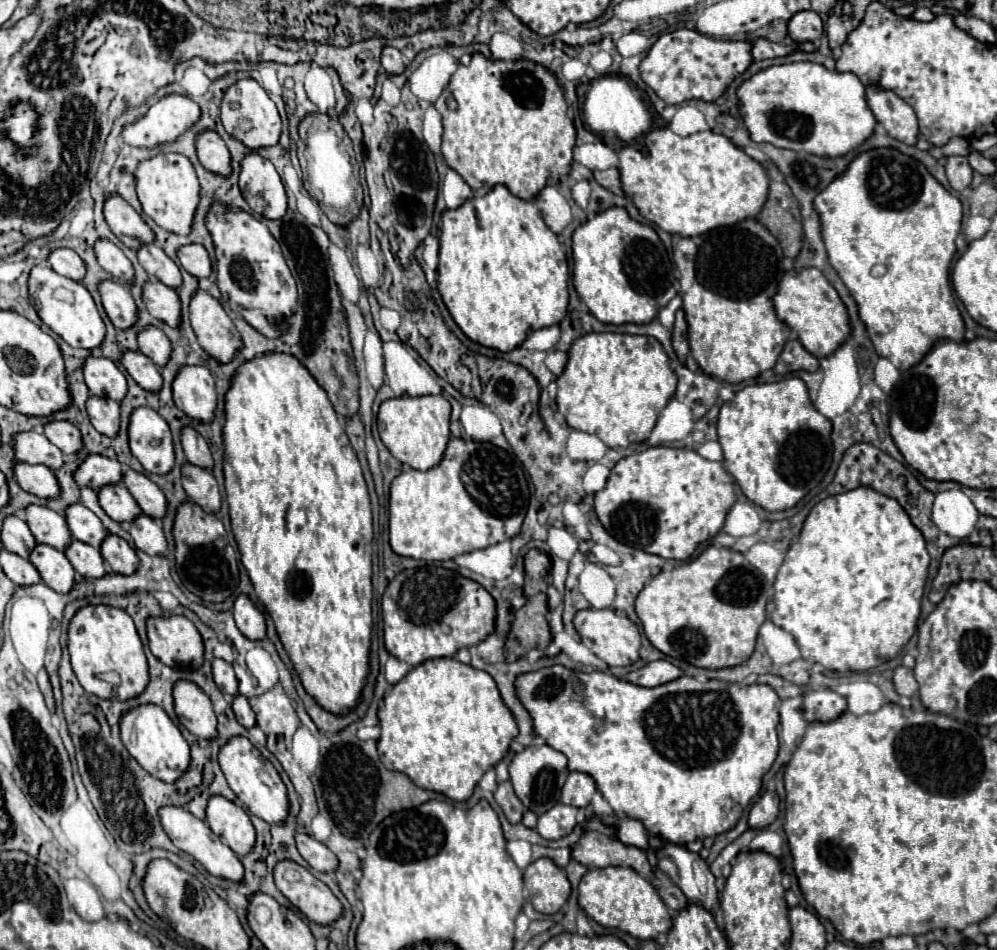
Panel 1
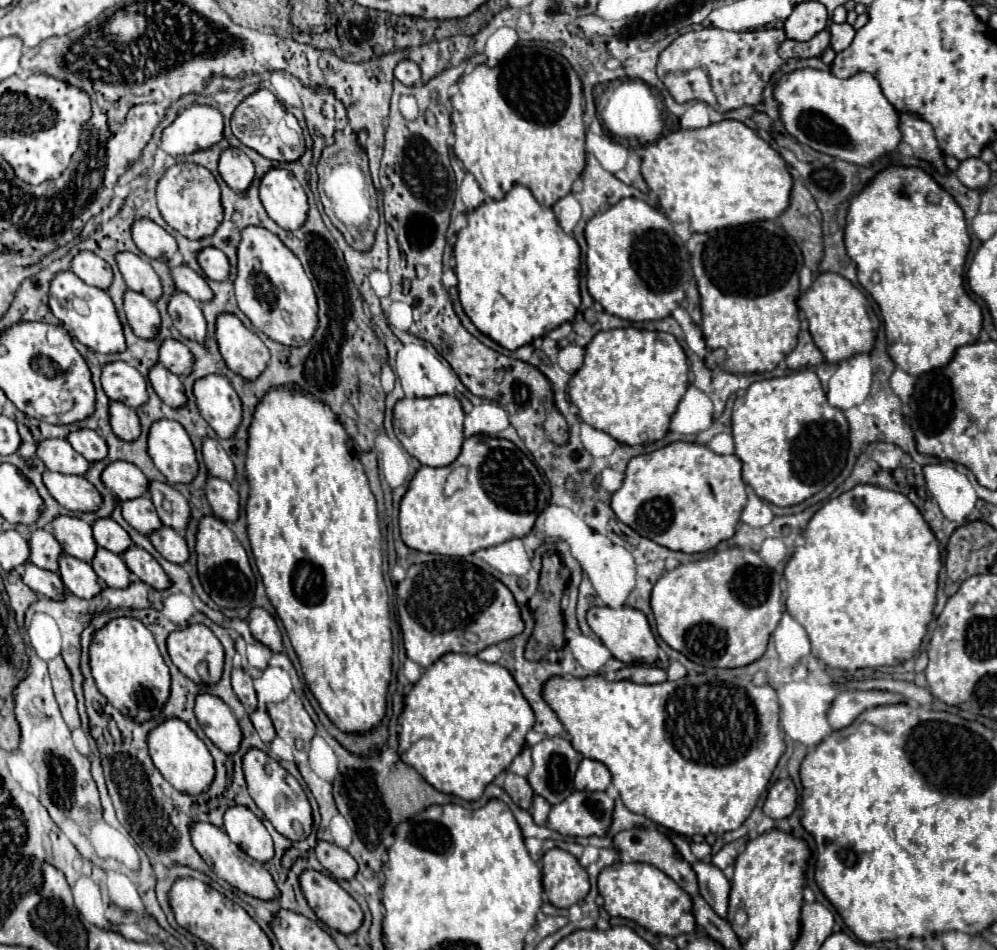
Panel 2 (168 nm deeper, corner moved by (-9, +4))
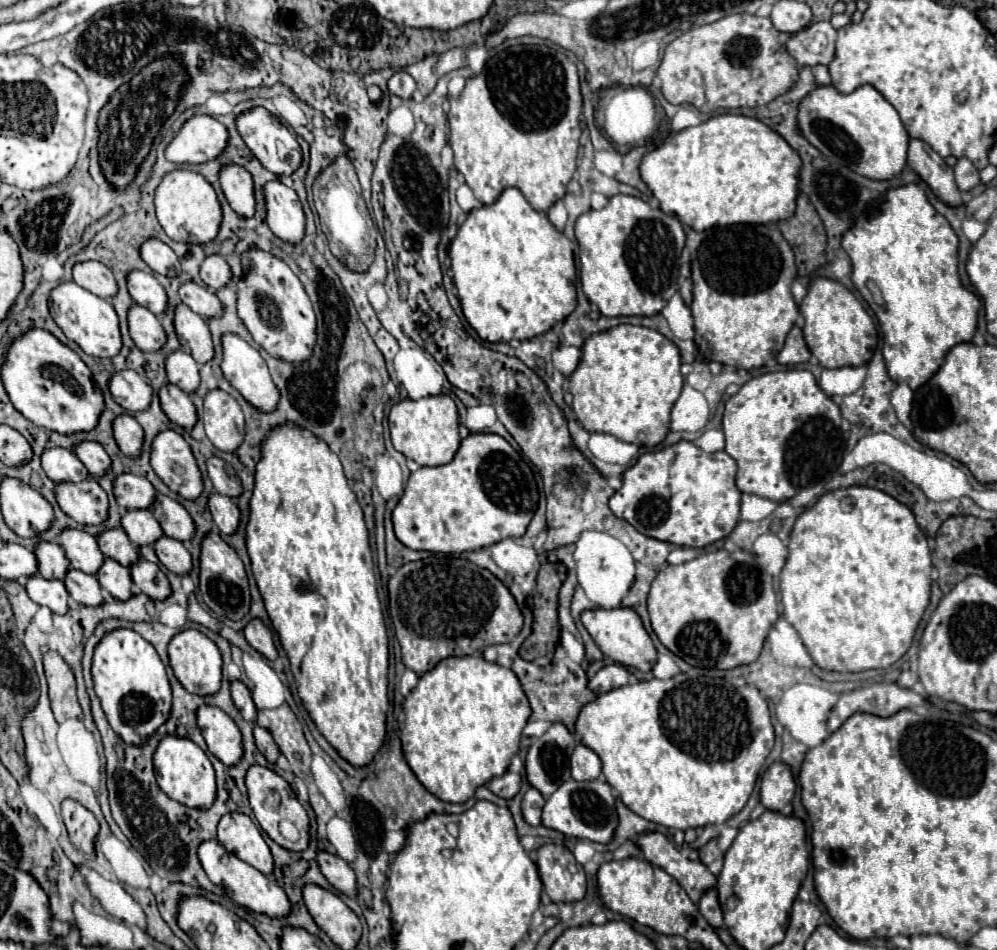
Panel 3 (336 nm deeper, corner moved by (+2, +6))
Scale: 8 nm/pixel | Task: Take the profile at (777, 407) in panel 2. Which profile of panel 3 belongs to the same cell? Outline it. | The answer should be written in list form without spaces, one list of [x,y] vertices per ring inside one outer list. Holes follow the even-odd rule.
[[[781,370],[781,372],[769,372],[769,374],[761,374],[757,378],[751,378],[747,384],[741,386],[741,390],[735,396],[731,396],[727,400],[725,414],[723,414],[723,432],[725,432],[725,438],[727,438],[725,452],[739,466],[739,470],[737,470],[737,488],[741,492],[755,494],[755,496],[761,496],[761,498],[767,498],[767,500],[773,500],[773,502],[785,502],[785,500],[793,498],[797,492],[801,492],[805,488],[811,488],[811,486],[821,484],[821,482],[827,482],[835,474],[835,470],[839,468],[839,464],[843,460],[843,454],[845,454],[845,432],[841,434],[839,406],[829,396],[825,396],[825,392],[821,392],[821,388],[815,382],[815,376],[809,370]]]

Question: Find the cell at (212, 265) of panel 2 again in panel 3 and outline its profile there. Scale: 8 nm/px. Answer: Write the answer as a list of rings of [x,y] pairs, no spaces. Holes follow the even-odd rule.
[[[209,256],[205,258],[205,262],[201,264],[201,280],[207,284],[207,288],[211,290],[219,290],[225,284],[229,284],[231,280],[231,268],[229,264],[223,260],[223,256]]]

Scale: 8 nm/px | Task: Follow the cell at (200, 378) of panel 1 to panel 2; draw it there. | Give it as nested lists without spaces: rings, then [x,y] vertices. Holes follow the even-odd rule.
[[[208,374],[196,380],[194,396],[200,416],[220,438],[230,438],[242,420],[240,398],[232,384],[220,374]]]

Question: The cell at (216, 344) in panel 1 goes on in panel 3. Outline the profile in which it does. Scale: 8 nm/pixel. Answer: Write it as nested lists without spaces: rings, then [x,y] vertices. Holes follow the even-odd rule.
[[[225,334],[223,336],[223,364],[221,370],[225,374],[225,378],[229,380],[229,384],[241,392],[241,396],[245,396],[245,400],[249,404],[253,404],[253,408],[257,408],[259,412],[273,412],[273,408],[277,408],[277,400],[279,400],[279,392],[277,386],[271,380],[269,368],[265,364],[265,360],[261,358],[261,354],[249,346],[245,340],[241,340],[235,334]]]

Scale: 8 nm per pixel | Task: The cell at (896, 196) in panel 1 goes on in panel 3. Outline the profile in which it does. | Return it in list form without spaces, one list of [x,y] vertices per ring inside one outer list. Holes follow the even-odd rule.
[[[909,184],[889,190],[885,204],[879,204],[879,208],[871,210],[873,214],[869,220],[857,222],[855,228],[843,234],[841,246],[849,254],[853,264],[851,280],[875,312],[878,325],[883,330],[883,358],[891,380],[907,382],[911,390],[917,390],[921,384],[925,384],[925,380],[929,380],[937,372],[945,354],[955,344],[971,342],[977,328],[977,314],[981,302],[971,290],[967,290],[961,284],[957,272],[957,234],[953,232],[949,222],[929,204],[923,188],[919,188],[917,184]]]

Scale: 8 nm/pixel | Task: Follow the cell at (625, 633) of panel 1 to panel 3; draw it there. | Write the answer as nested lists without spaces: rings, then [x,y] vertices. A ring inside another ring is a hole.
[[[593,608],[585,610],[581,614],[581,622],[595,640],[595,644],[601,648],[605,656],[609,656],[613,662],[623,664],[623,666],[633,666],[639,672],[649,672],[657,664],[657,650],[653,646],[651,636],[643,628],[641,618],[633,608],[615,608],[615,610],[603,610],[603,608]]]

